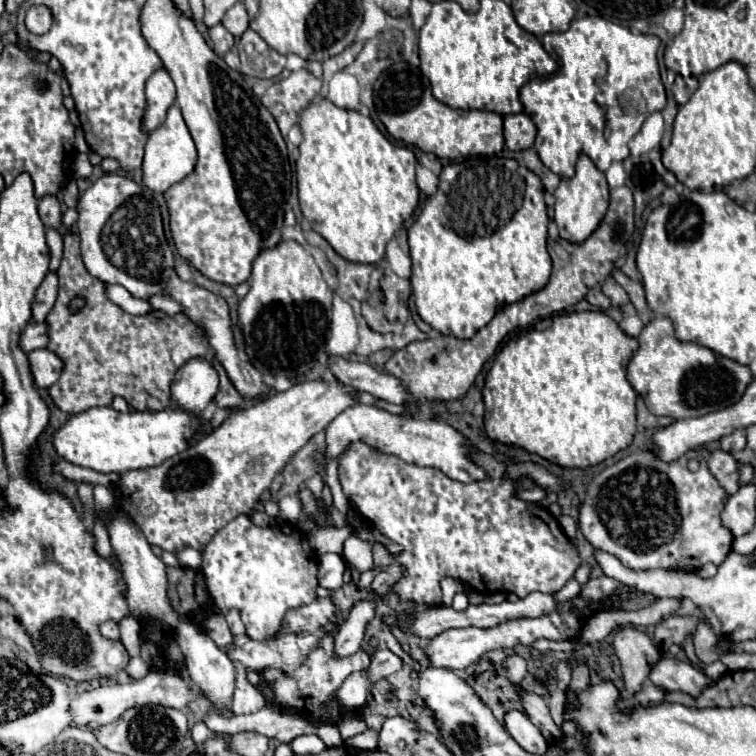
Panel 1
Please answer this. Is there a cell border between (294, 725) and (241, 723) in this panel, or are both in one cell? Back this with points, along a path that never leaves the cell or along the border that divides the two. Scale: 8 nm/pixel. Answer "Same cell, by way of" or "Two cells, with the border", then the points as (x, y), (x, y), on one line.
Same cell, by way of (267, 721)

